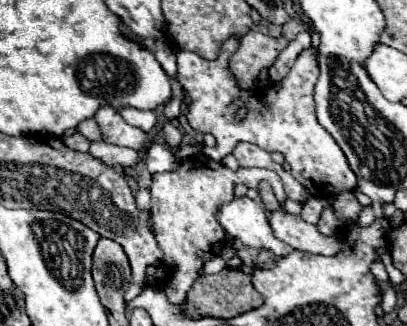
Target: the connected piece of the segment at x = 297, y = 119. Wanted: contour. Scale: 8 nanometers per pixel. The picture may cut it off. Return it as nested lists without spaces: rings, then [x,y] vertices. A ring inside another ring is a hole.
[[[234,34],[232,38],[228,38],[228,42],[224,42],[216,60],[204,60],[194,52],[178,52],[176,56],[178,80],[190,98],[186,114],[188,124],[196,132],[212,134],[216,138],[216,146],[204,148],[202,152],[222,162],[224,156],[232,154],[238,142],[250,142],[266,152],[280,152],[292,166],[292,176],[300,180],[312,196],[330,200],[342,192],[356,190],[356,174],[352,174],[344,152],[340,150],[336,140],[318,124],[314,114],[312,90],[318,78],[318,50],[312,46],[302,50],[284,80],[270,84],[270,88],[250,88],[264,90],[264,94],[252,94],[240,88],[230,72],[230,58],[238,50],[238,46],[240,38],[236,38]],[[258,100],[268,100],[270,104],[262,104],[258,108]],[[240,108],[246,108],[246,116],[242,120],[238,118]]]

